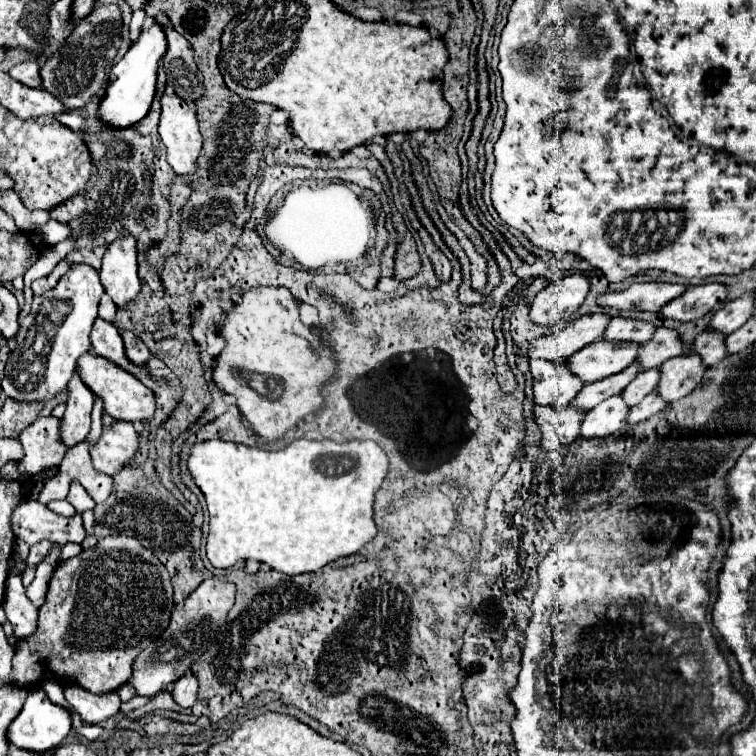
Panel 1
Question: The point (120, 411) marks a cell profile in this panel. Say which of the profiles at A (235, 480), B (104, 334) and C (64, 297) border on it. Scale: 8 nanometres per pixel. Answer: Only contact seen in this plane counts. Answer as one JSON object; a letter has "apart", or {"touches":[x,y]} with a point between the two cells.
{"A":"apart","B":{"touches":[111,361]},"C":{"touches":[79,358]}}

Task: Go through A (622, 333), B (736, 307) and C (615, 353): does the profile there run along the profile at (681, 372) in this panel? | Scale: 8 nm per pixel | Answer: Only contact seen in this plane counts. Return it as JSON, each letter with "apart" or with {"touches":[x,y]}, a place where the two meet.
{"A":"apart","B":"apart","C":"apart"}

